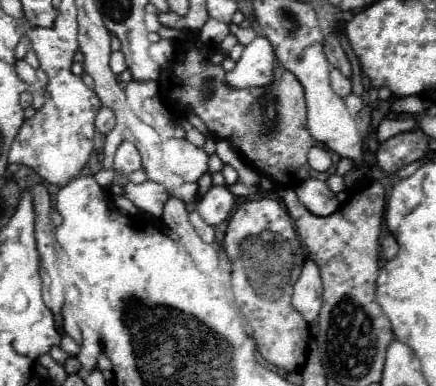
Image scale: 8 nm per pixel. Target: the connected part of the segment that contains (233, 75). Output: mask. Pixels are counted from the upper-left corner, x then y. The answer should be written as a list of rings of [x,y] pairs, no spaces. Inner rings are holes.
[[[255,37],[245,49],[235,69],[225,75],[225,83],[233,89],[265,87],[273,81],[275,53],[265,37]]]

